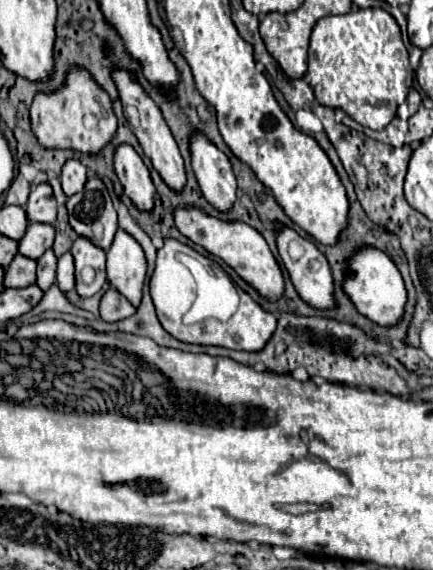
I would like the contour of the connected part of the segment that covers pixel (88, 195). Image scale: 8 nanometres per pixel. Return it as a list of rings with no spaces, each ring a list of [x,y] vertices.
[[[89,179],[85,189],[73,197],[67,199],[67,211],[69,211],[69,223],[75,229],[75,233],[79,237],[91,239],[91,243],[95,243],[97,247],[101,247],[103,251],[107,251],[113,243],[115,231],[117,231],[117,213],[113,209],[111,197],[103,185],[101,179]]]

